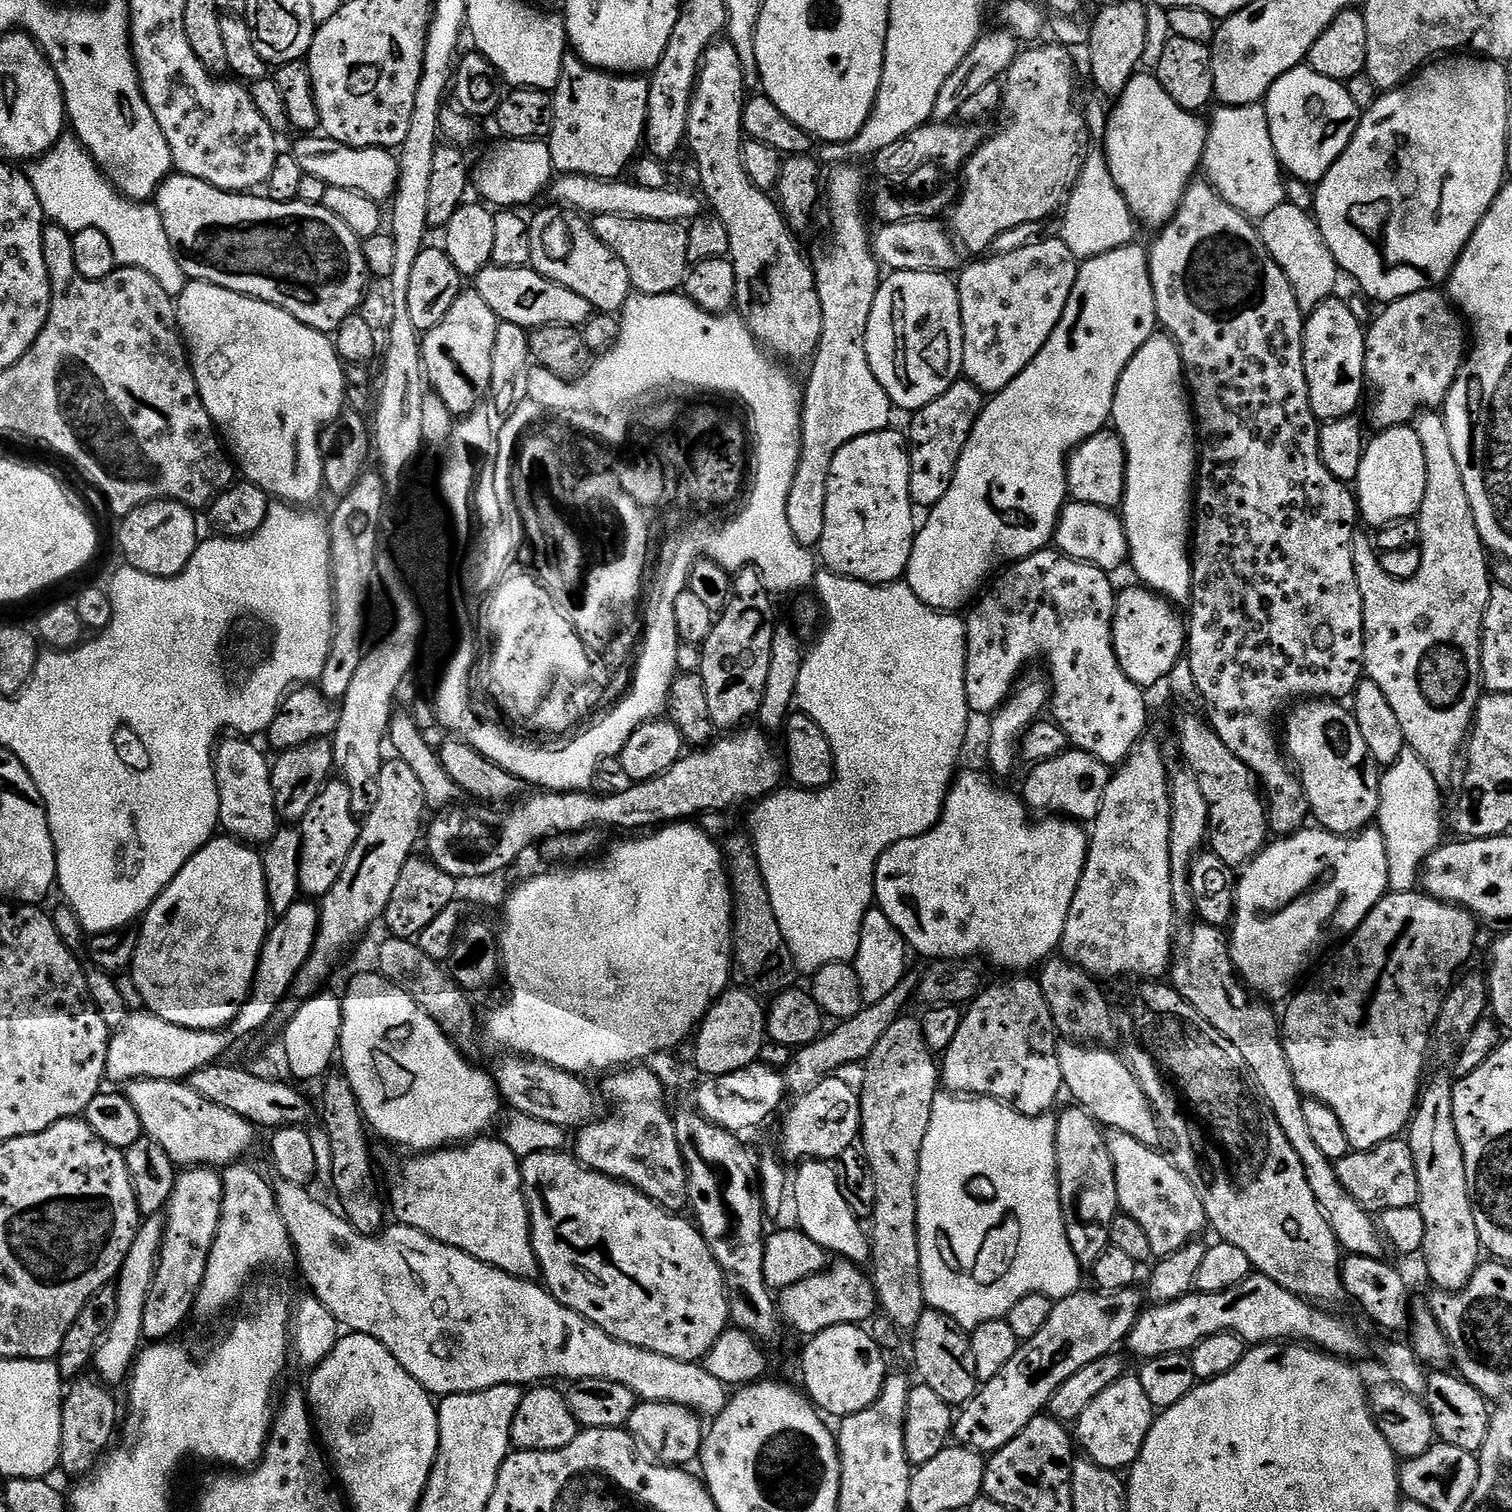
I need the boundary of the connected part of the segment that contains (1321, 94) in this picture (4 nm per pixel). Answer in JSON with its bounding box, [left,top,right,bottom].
[1266,66,1362,186]

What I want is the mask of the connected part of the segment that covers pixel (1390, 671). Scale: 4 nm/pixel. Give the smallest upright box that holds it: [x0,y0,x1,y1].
[1358,410,1494,786]

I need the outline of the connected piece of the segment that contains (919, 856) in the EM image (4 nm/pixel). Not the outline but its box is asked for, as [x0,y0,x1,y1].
[875,772,1090,974]

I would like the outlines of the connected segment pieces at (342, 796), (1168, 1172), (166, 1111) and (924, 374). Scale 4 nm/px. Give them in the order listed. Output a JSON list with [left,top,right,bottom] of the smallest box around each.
[[298,779,360,898],[1106,1128,1208,1257],[126,1080,253,1170],[866,272,964,414]]

